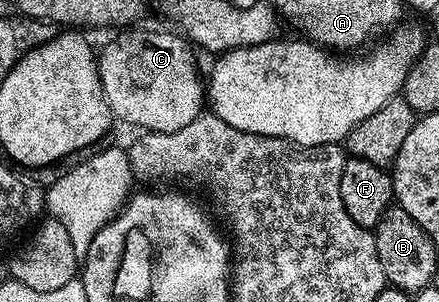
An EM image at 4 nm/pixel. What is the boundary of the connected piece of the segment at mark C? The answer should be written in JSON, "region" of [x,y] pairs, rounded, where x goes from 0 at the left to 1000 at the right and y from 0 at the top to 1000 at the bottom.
{"region":[[[296,96],[269,106],[235,162],[228,159],[221,199],[223,248],[232,308],[255,384],[319,430],[342,440],[392,444],[426,421],[453,387],[467,354],[467,295],[449,242],[449,222],[424,126],[410,113],[376,103],[321,103]]]}

